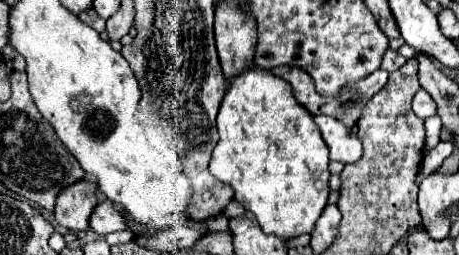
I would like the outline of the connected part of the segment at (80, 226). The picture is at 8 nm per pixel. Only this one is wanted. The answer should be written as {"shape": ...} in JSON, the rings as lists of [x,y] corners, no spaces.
{"shape":[[[77,181],[69,189],[63,189],[57,197],[55,205],[55,219],[59,225],[67,227],[69,231],[87,231],[89,229],[89,215],[97,205],[97,185],[95,181]]]}

